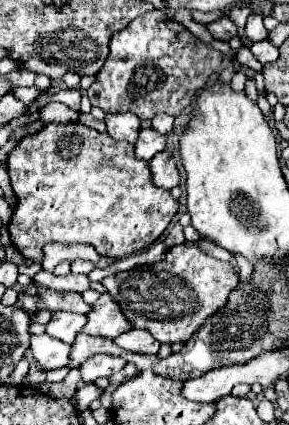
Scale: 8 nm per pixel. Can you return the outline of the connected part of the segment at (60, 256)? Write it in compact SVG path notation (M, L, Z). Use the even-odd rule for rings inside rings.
M47 243L43 247L43 269L45 271L53 271L59 263L75 261L75 259L85 259L85 261L91 261L93 265L97 265L99 253L91 245L83 245L83 243L73 243L73 245Z

